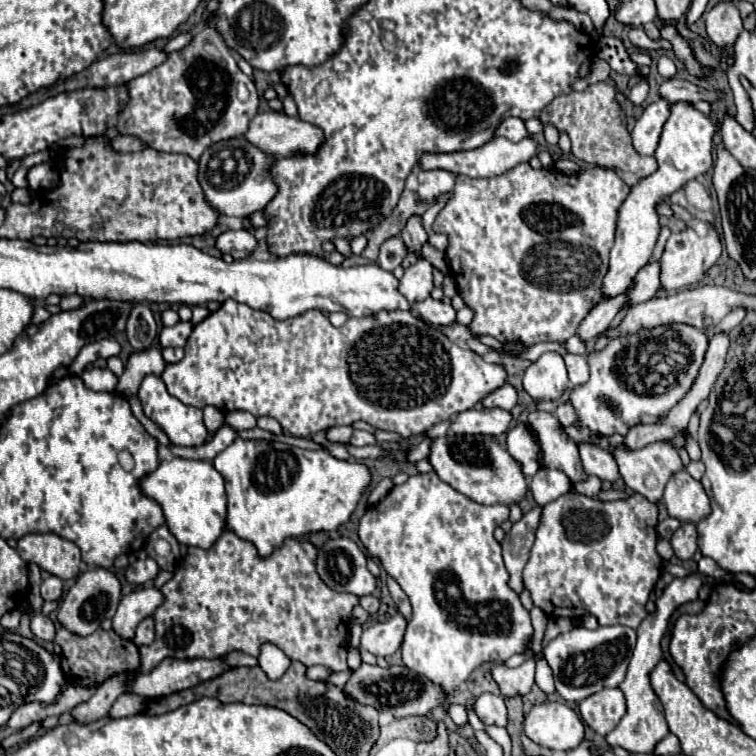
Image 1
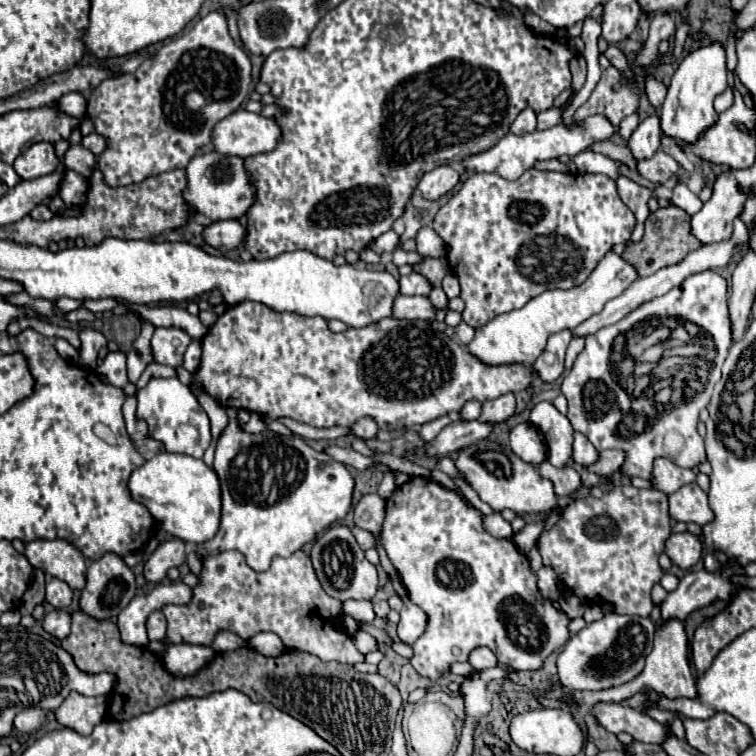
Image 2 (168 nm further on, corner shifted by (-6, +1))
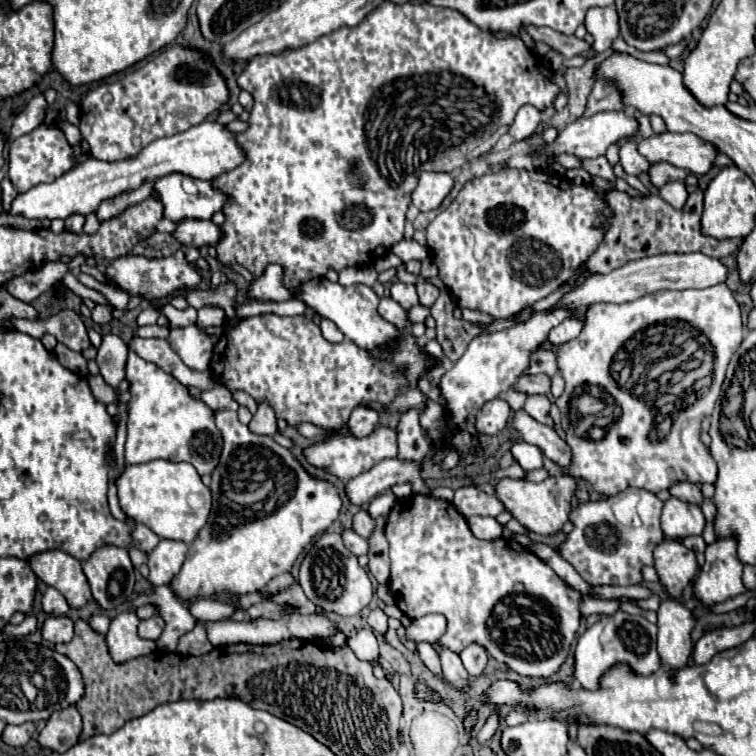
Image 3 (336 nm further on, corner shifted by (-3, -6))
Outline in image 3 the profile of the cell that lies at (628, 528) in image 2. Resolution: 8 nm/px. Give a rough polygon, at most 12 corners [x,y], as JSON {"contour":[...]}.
{"contour":[[640,496],[642,526],[612,500],[572,508],[562,544],[588,584],[640,584],[664,540],[664,502]]}

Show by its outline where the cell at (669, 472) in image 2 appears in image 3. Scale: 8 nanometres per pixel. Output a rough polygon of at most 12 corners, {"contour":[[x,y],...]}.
{"contour":[[674,484],[670,494],[700,506],[704,496],[696,484]]}

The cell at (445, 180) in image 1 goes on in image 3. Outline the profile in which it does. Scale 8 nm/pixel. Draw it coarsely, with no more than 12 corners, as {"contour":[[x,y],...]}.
{"contour":[[422,172],[412,204],[436,210],[454,188],[444,172]]}

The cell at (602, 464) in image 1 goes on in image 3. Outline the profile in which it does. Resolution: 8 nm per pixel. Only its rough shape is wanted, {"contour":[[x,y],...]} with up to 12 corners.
{"contour":[[524,410],[514,412],[518,438],[538,446],[556,464],[570,464],[572,452],[554,428]]}

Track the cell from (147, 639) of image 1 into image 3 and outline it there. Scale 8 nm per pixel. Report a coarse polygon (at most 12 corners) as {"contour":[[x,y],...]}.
{"contour":[[160,616],[142,620],[138,636],[158,640],[164,630]]}

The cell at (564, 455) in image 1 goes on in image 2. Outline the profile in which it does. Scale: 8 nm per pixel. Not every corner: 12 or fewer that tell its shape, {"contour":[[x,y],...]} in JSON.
{"contour":[[543,401],[531,423],[543,431],[549,463],[573,465],[573,429],[565,415]]}

